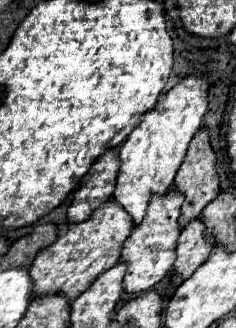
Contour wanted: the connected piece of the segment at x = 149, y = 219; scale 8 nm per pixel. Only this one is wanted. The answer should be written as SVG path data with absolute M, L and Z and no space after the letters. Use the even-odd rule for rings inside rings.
M171 188L165 196L153 196L147 206L145 218L139 222L139 226L133 228L131 236L125 240L119 260L127 264L127 270L123 276L123 292L127 296L149 290L163 276L171 272L175 262L175 242L181 234L181 228L177 224L181 216L181 204L183 204L183 196L175 192L175 188Z

